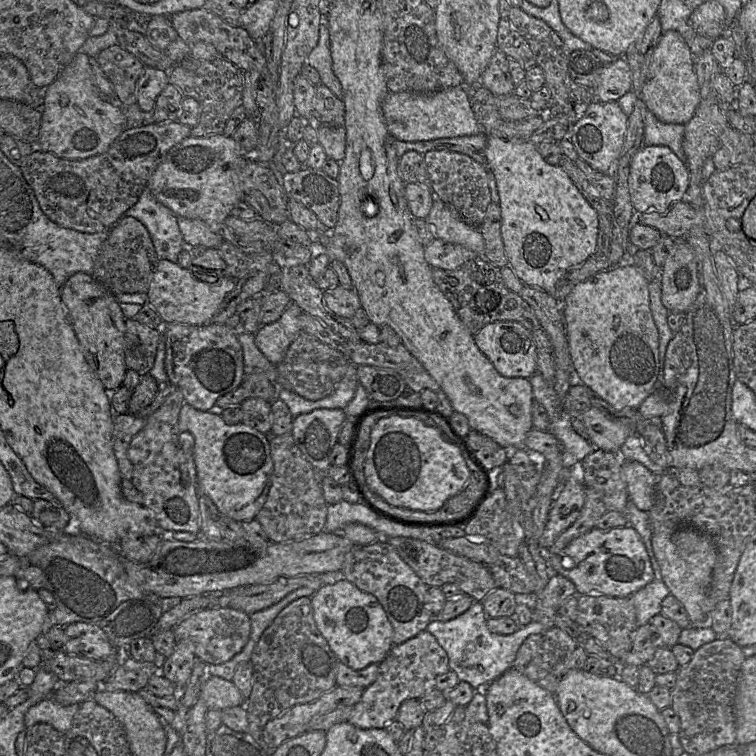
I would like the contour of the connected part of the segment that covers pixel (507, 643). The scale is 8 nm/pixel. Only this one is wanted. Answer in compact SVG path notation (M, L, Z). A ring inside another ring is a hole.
M474 601L461 615L448 621L440 621L433 617L426 627L426 631L431 633L445 650L449 668L457 674L460 681L469 683L474 690L483 690L512 668L517 652L528 636L543 632L553 626L553 622L532 620L529 624L520 626L512 634L499 635L489 630L487 619L488 616L485 614L481 601Z

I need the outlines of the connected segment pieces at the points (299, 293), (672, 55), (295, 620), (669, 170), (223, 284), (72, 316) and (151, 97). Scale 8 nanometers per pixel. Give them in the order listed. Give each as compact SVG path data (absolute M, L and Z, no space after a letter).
M283 265L281 290L303 312L318 318L347 341L362 341L358 330L352 325L350 319L336 315L325 305L323 290L317 286L311 277L307 265Z
M670 30L662 34L656 47L641 92L647 109L664 123L685 125L701 101L694 56L681 34Z
M301 597L285 606L265 629L254 647L250 659L253 665L252 691L244 707L250 725L263 728L265 724L289 708L314 701L336 687L338 659L316 627L310 597Z
M642 146L632 157L628 179L631 202L639 213L666 212L675 202L684 200L689 187L686 164L667 146Z
M159 259L154 266L147 299L164 323L203 326L210 323L226 295L235 286L236 280L228 275L219 278L216 282L206 282L178 263Z
M77 272L60 288L60 297L90 369L108 392L116 391L122 386L127 372L126 318L116 296L92 275Z
M145 66L136 84L136 103L145 113L154 109L156 98L169 83L168 72Z

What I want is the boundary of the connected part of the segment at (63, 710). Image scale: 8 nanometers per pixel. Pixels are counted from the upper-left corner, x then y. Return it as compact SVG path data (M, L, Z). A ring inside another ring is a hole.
M48 697L29 708L24 717L24 724L26 728L30 728L37 723L47 723L65 734L71 728L78 708L79 704L63 706Z

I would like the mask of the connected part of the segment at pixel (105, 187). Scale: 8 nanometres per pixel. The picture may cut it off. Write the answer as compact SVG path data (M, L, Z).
M179 122L146 123L126 129L102 154L69 160L36 148L20 166L21 173L33 190L42 212L61 227L84 233L109 231L139 199L147 182L168 151L191 135L191 128Z

